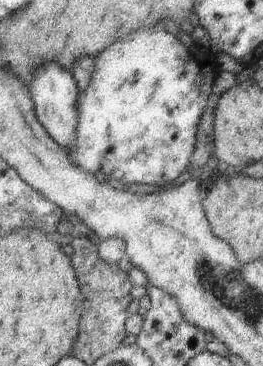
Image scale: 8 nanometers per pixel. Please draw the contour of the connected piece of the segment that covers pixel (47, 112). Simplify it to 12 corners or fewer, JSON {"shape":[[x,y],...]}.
{"shape":[[55,62],[33,72],[37,118],[65,150],[77,140],[80,89]]}

